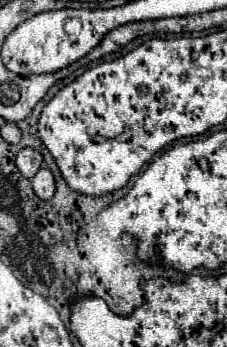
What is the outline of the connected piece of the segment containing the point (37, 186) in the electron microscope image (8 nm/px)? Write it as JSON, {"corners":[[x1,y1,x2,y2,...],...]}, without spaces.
{"corners":[[41,167,41,169,37,171,37,175,33,177,31,185,33,185,35,195,37,195,39,199,43,199,43,201,45,201,45,199,51,199,53,193,55,193,55,179,53,179,51,171,45,169,45,167]]}

